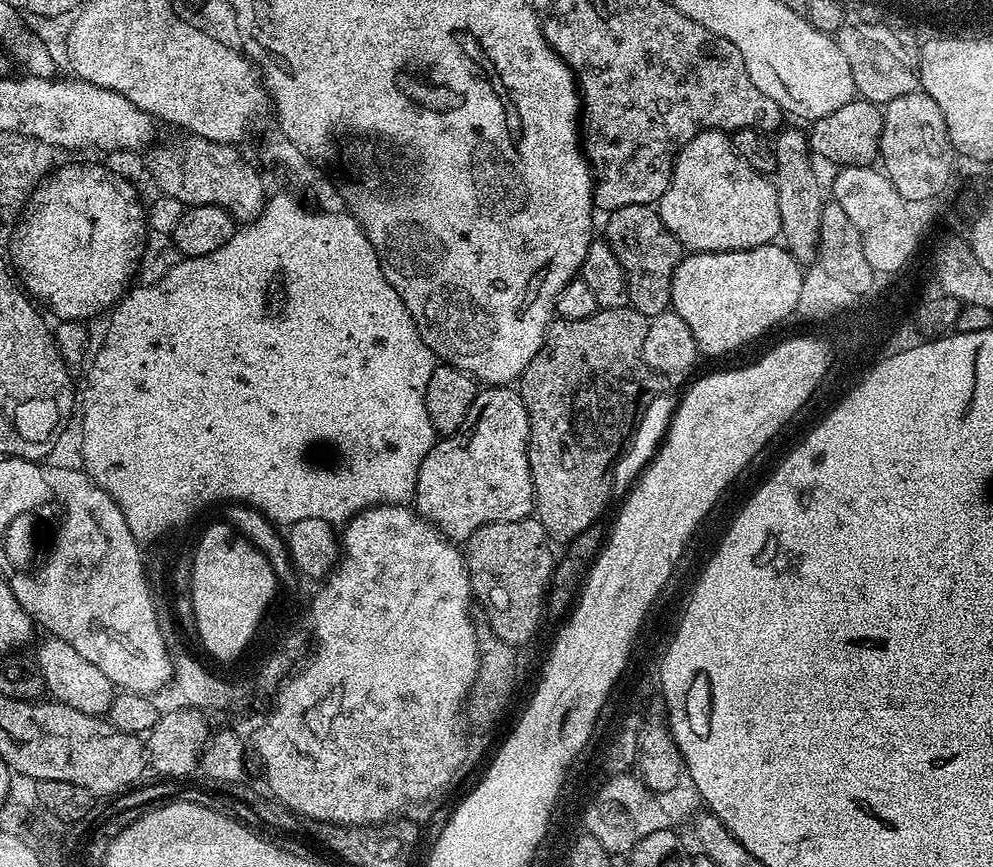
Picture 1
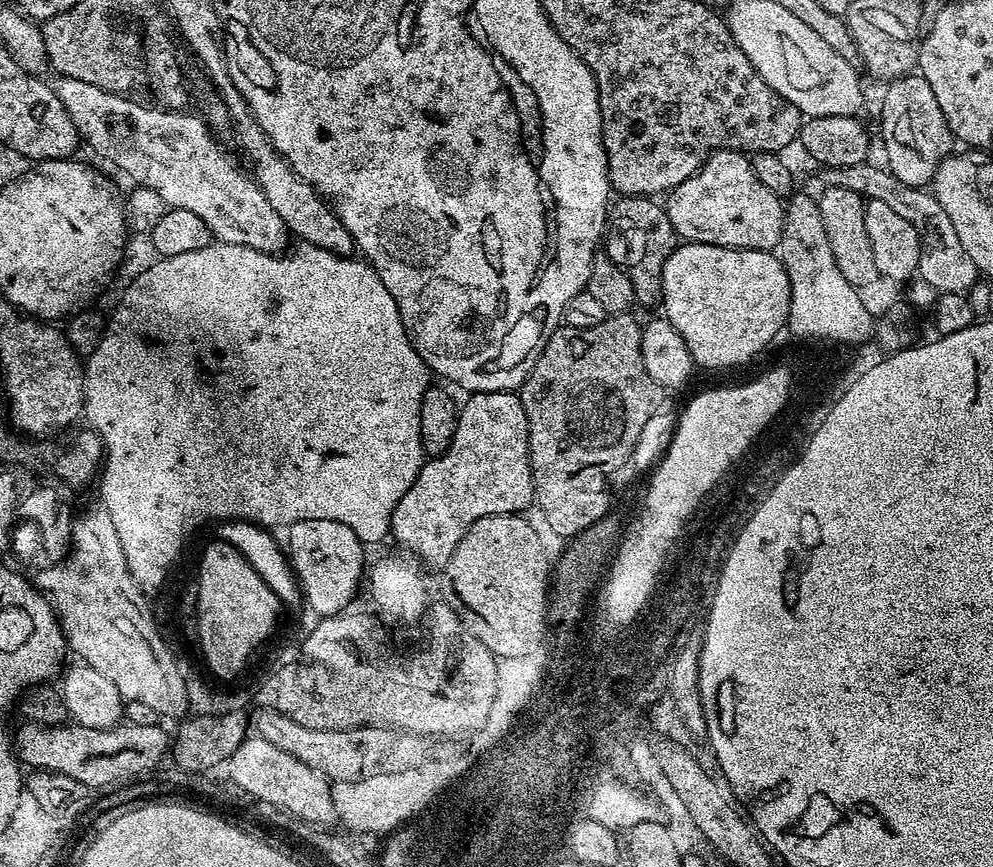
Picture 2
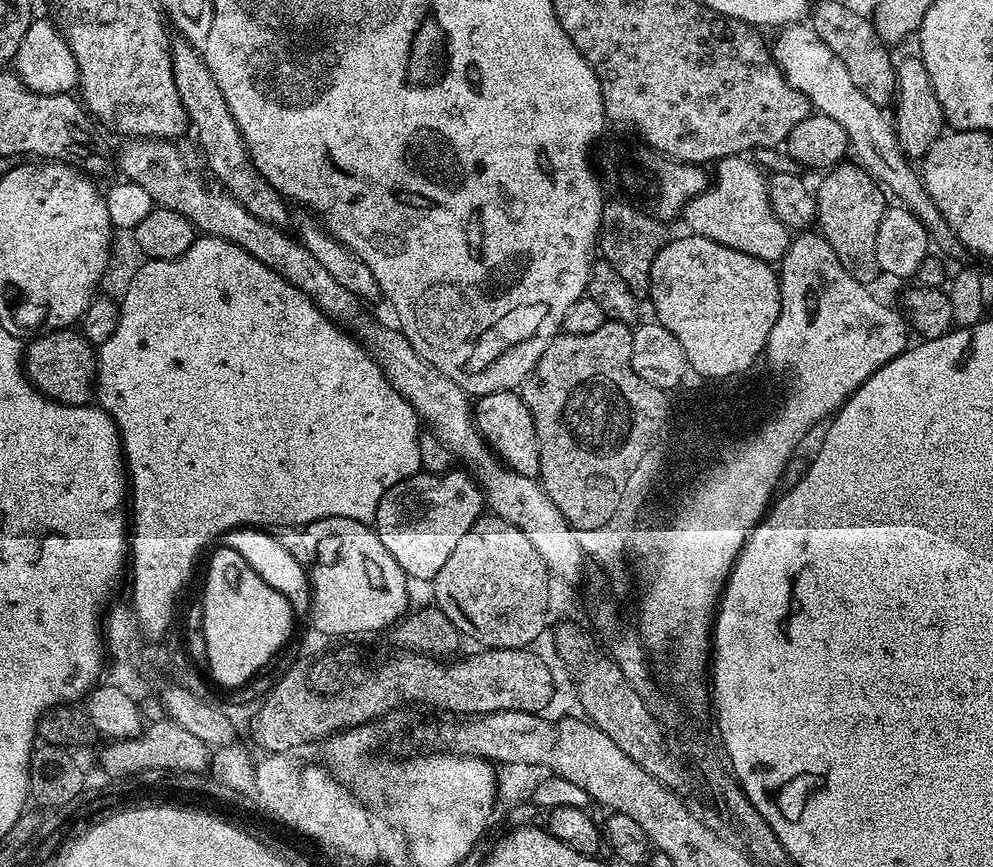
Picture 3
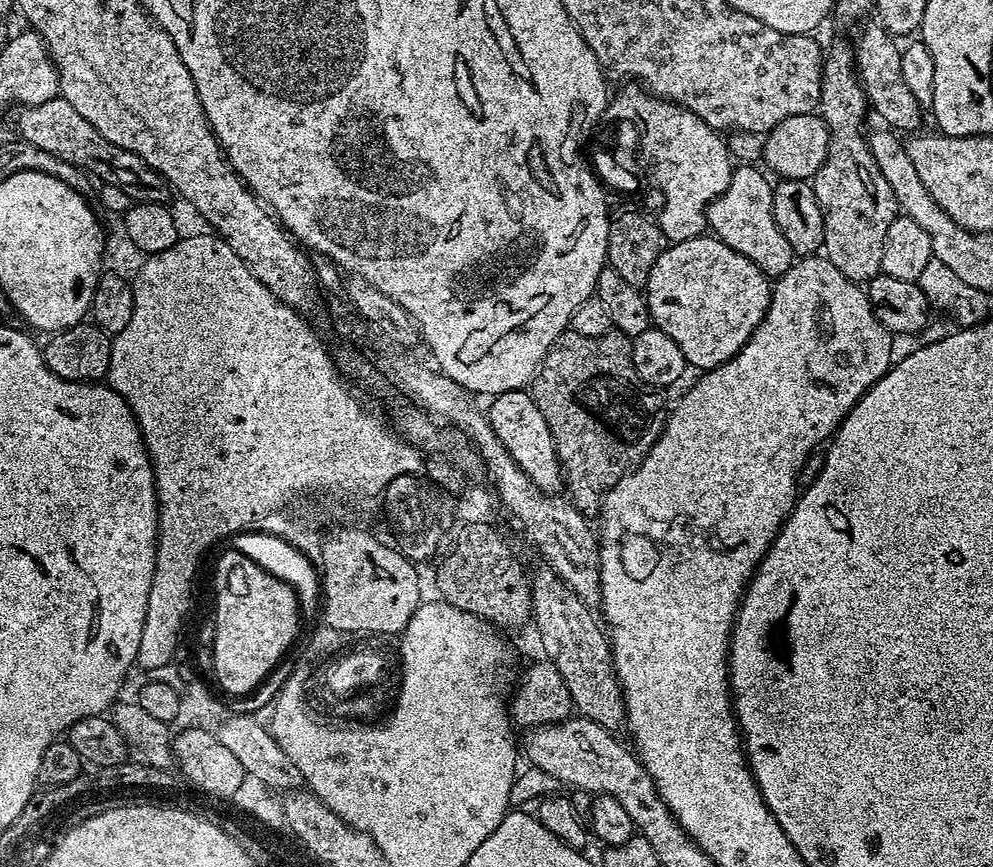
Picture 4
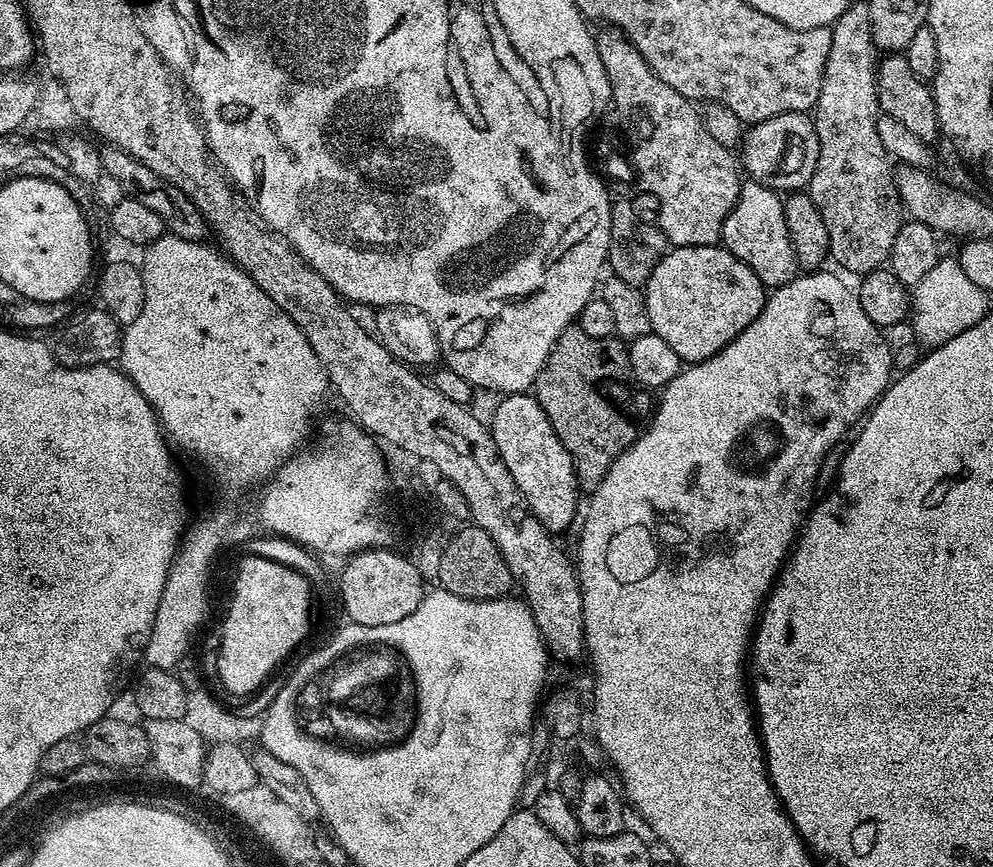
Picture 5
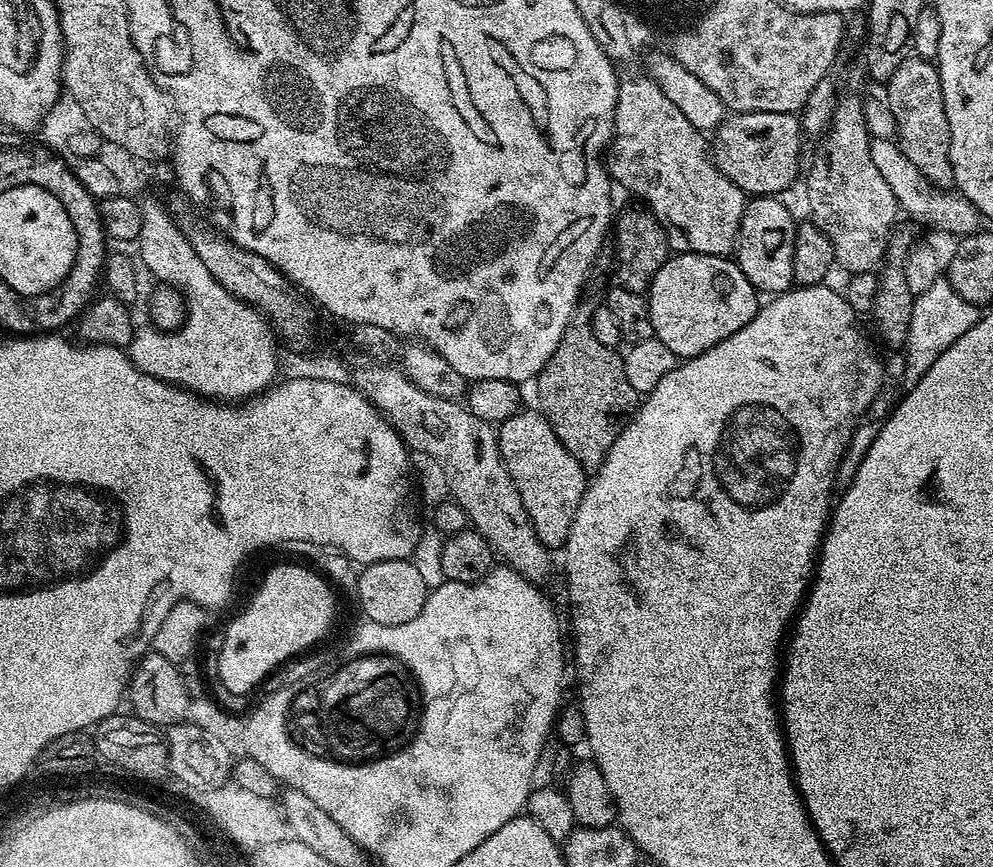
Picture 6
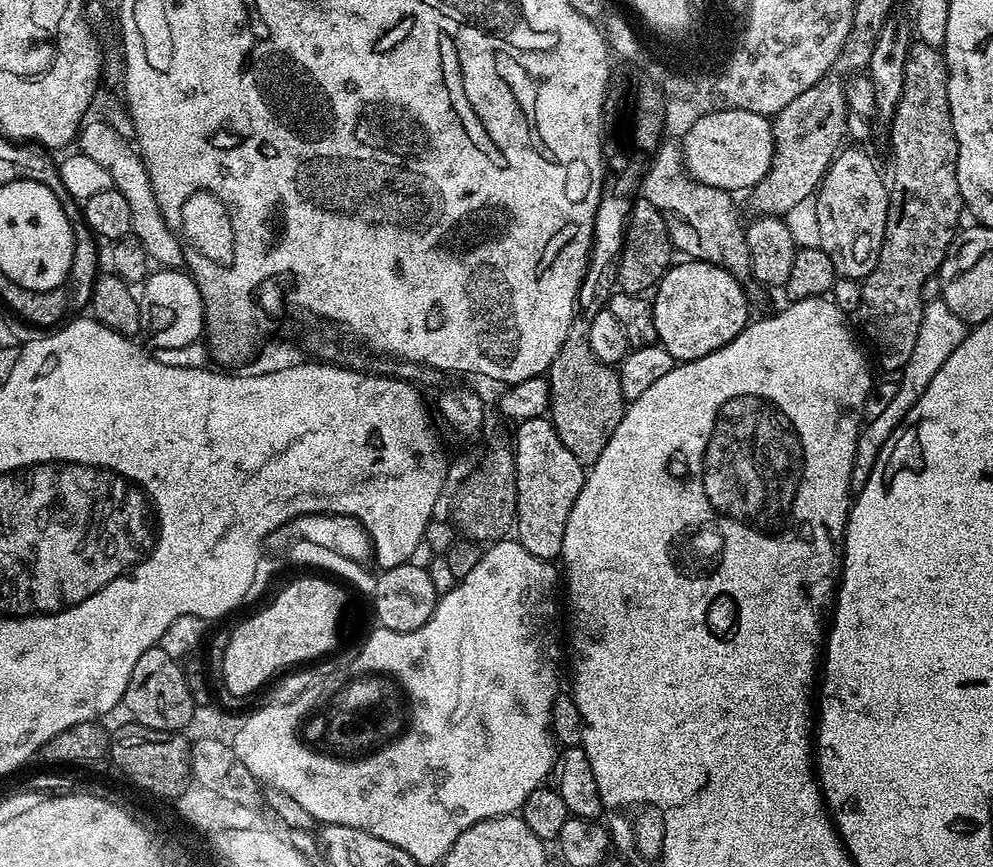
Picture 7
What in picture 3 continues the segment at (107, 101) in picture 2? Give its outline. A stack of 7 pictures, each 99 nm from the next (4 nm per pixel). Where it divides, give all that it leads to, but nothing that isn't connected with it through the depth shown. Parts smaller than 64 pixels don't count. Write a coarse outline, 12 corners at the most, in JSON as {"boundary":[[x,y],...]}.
{"boundary":[[128,138],[127,179],[274,269],[341,325],[357,296],[299,239],[188,165],[179,143]]}

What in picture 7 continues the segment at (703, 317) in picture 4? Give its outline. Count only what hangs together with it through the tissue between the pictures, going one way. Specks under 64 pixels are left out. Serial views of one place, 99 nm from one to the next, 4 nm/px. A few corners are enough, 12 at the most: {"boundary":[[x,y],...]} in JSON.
{"boundary":[[684,258],[651,297],[676,362],[726,346],[750,323],[745,285]]}

